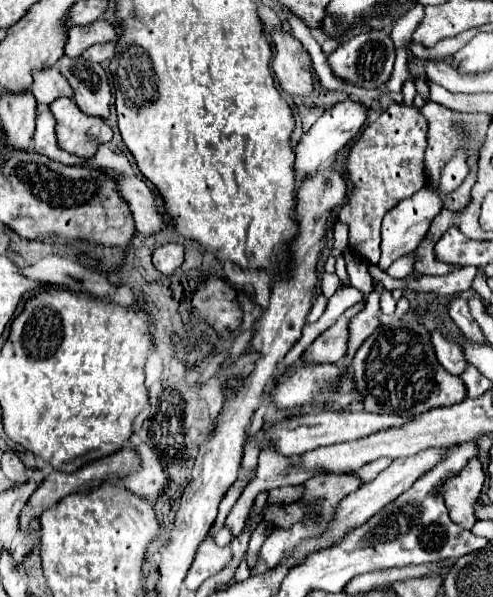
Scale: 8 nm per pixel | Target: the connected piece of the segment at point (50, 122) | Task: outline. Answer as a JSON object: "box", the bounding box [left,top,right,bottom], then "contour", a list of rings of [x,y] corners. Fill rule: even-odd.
{"box":[33,111,97,167],"contour":[[[43,111],[43,113],[37,115],[37,129],[35,129],[35,135],[33,135],[33,151],[43,153],[43,155],[47,155],[49,159],[59,161],[59,163],[63,163],[63,165],[85,165],[85,167],[93,165],[93,167],[97,167],[97,165],[93,163],[93,159],[91,159],[91,161],[79,161],[75,155],[59,149],[59,143],[57,143],[57,137],[55,137],[55,117],[51,117],[51,111]]]}

